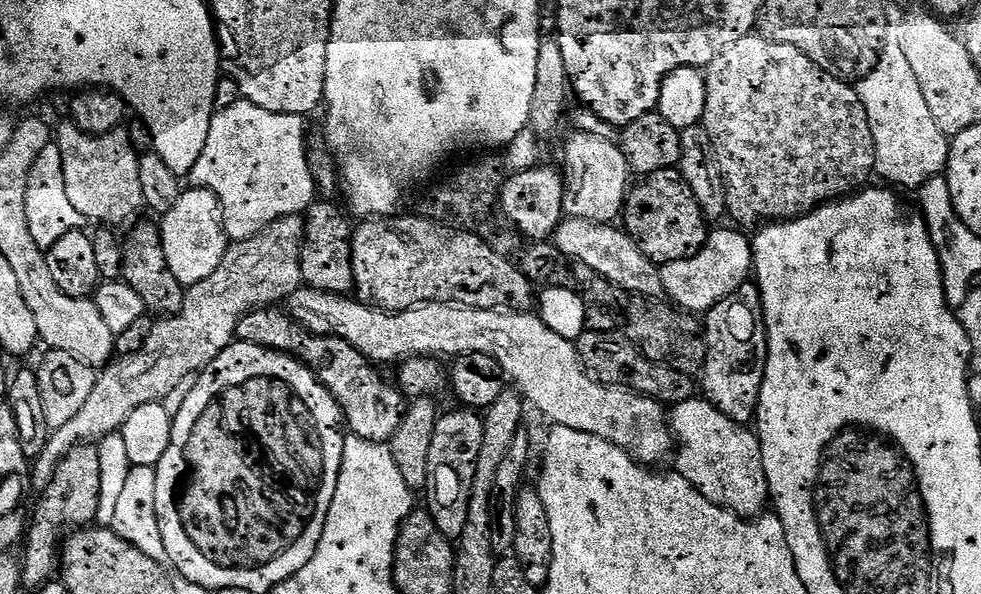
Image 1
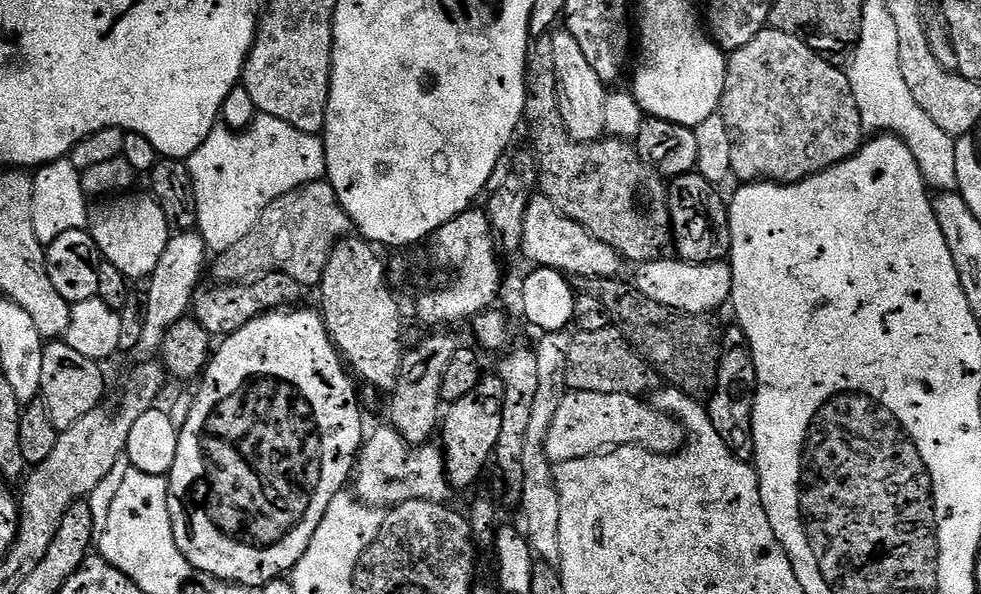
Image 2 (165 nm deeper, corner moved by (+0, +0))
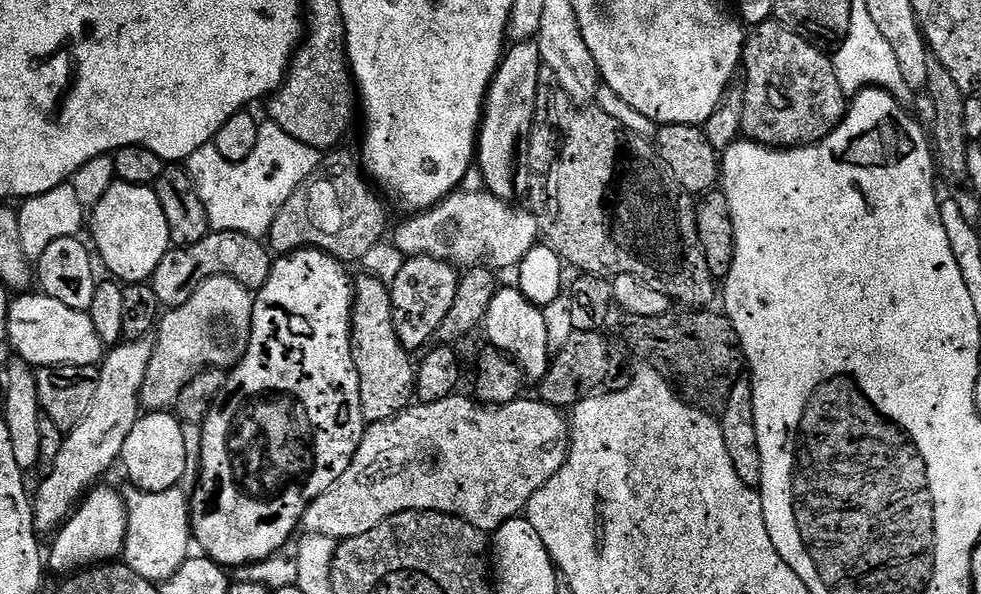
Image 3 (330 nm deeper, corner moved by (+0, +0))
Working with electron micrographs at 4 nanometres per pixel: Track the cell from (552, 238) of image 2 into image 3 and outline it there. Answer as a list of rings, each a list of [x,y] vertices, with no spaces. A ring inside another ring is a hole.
[[[457,190],[433,208],[404,218],[396,228],[394,243],[406,258],[430,256],[453,266],[480,266],[487,262],[496,270],[515,269],[542,236],[535,214],[527,207],[516,206],[487,190],[478,193]]]

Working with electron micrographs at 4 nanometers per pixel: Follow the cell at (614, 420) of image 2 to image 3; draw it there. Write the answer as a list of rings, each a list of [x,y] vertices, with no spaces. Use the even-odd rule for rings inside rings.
[[[457,394],[429,404],[416,402],[394,418],[368,424],[350,466],[346,466],[346,474],[308,504],[303,531],[326,534],[339,542],[374,530],[374,526],[394,514],[445,512],[461,516],[485,534],[495,534],[506,521],[519,517],[527,509],[530,498],[562,470],[570,443],[569,417],[539,398],[485,406],[468,396]]]

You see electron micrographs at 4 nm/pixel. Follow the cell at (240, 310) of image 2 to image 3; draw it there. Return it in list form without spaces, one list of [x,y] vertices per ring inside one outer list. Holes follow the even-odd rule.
[[[209,231],[208,236],[202,238],[202,242],[194,242],[194,246],[169,248],[162,262],[158,262],[158,270],[154,270],[150,283],[154,294],[158,294],[158,302],[165,309],[177,308],[190,298],[202,281],[211,276],[229,276],[242,282],[242,286],[259,290],[268,281],[273,259],[273,253],[255,236]]]

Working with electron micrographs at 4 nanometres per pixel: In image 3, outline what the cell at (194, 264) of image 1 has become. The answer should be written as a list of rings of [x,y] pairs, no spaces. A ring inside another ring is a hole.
[[[148,338],[129,340],[115,345],[105,355],[99,365],[98,390],[94,390],[94,402],[90,402],[86,418],[82,418],[82,422],[78,422],[78,426],[65,435],[54,466],[43,477],[40,489],[37,492],[35,489],[37,533],[51,533],[57,525],[67,520],[89,489],[99,481],[96,479],[106,475],[108,467],[123,457],[126,438],[130,438],[130,430],[134,430],[136,421],[142,415],[140,391],[146,378],[146,366],[150,366],[152,346],[153,341]]]

